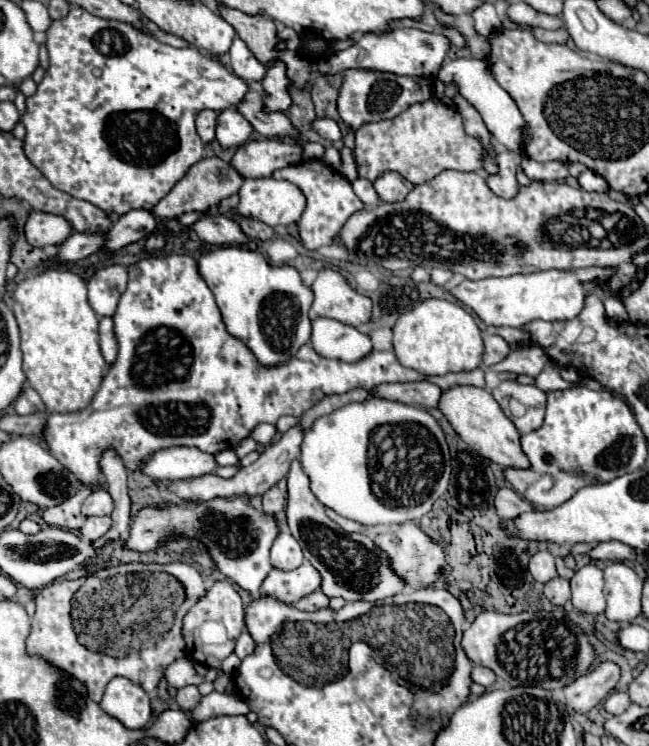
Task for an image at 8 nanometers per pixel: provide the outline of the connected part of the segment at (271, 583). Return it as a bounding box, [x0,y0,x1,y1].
[261,561,321,603]

